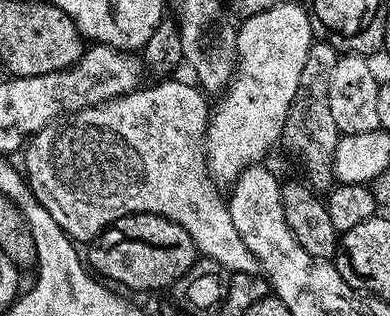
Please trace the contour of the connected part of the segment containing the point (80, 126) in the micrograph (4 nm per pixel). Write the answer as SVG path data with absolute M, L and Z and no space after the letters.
M164 78L162 80L164 83L159 83L156 87L140 86L139 90L131 91L128 95L110 99L108 103L102 103L96 107L72 111L56 119L55 122L45 125L37 134L31 136L22 152L24 155L21 167L25 172L27 184L31 187L31 192L37 197L37 201L41 201L41 205L45 205L49 217L53 217L53 221L57 221L57 225L61 225L61 229L65 229L65 233L70 235L72 240L90 241L96 239L110 223L116 223L117 220L126 215L160 215L177 225L181 225L185 229L185 233L189 233L193 237L195 250L202 258L217 261L217 265L221 265L229 273L260 274L257 257L253 257L253 253L249 253L249 245L245 245L245 241L241 241L241 233L237 233L237 229L233 225L233 217L229 213L227 204L223 197L219 197L219 193L215 189L215 187L217 188L216 180L207 174L205 140L209 122L208 96L194 82L191 82L192 84L182 83L177 78Z

